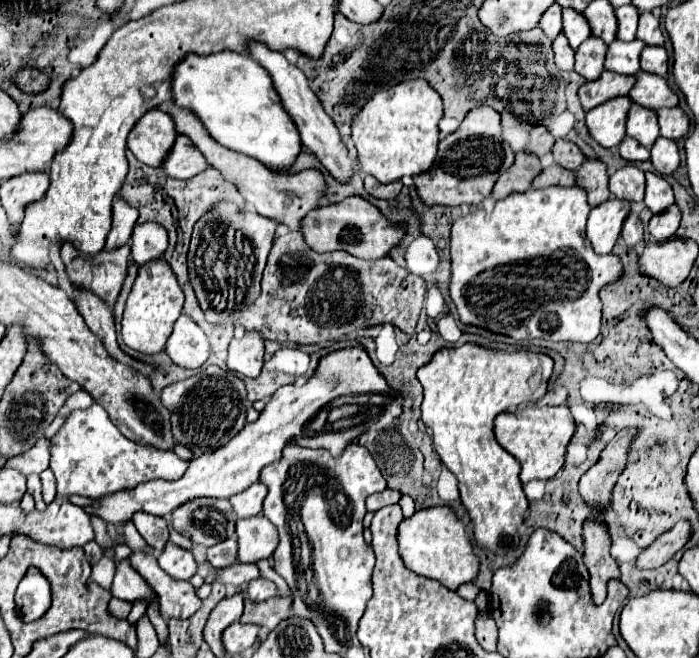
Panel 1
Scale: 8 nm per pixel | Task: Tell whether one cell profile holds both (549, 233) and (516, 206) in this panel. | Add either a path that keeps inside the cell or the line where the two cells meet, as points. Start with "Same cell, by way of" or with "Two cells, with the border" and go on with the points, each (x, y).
Same cell, by way of (551, 219)

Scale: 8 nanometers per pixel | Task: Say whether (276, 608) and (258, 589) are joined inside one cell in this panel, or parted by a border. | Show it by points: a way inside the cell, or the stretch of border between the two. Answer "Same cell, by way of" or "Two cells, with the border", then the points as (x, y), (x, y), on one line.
Two cells, with the border (246, 587), (248, 599), (253, 604), (261, 603), (262, 601), (267, 601), (268, 599), (275, 598)

